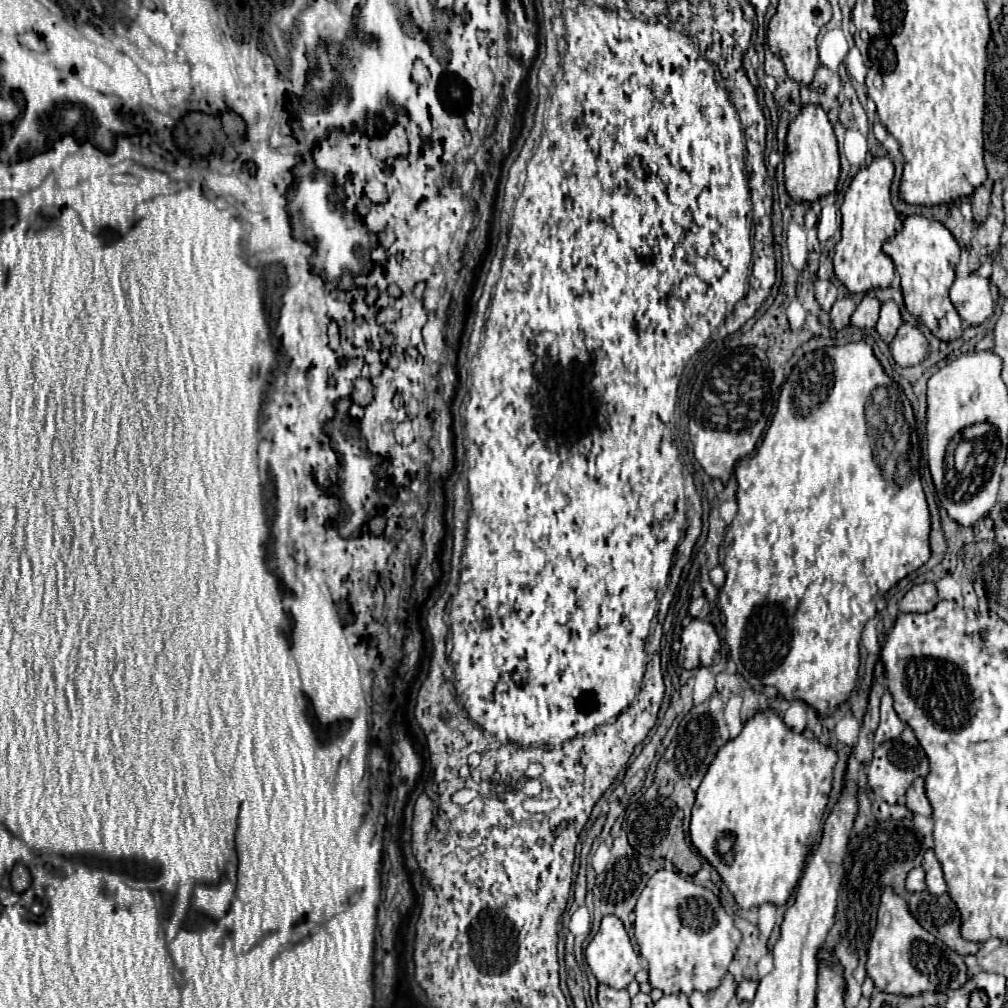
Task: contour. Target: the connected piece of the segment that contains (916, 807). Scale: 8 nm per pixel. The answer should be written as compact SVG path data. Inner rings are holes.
M917 778L907 794L905 794L905 804L913 814L923 814L923 816L931 816L931 804L929 798L925 794L925 778Z

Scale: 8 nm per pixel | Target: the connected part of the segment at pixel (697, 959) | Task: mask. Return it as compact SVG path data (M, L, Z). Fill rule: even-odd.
M659 870L655 872L649 882L645 884L643 892L637 898L635 904L635 940L639 946L639 954L647 960L649 968L649 984L651 988L659 988L663 994L683 992L691 994L693 990L709 992L721 984L735 950L741 942L741 932L735 928L733 918L723 910L719 898L711 894L709 890L681 878L677 872L671 870Z

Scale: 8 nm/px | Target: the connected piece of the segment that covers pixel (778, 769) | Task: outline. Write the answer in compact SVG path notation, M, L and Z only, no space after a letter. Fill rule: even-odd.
M775 710L755 714L735 740L729 740L709 766L693 806L691 842L719 872L739 908L749 910L765 902L785 906L795 892L807 856L819 842L823 812L829 800L837 752L789 730Z

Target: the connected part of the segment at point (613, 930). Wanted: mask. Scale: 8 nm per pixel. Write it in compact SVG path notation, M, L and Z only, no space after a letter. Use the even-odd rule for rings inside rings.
M603 916L597 934L591 938L591 942L585 948L585 960L591 972L595 974L595 978L599 980L599 984L607 984L617 990L627 988L629 982L635 980L635 974L639 970L639 956L623 928L623 922L617 916Z

